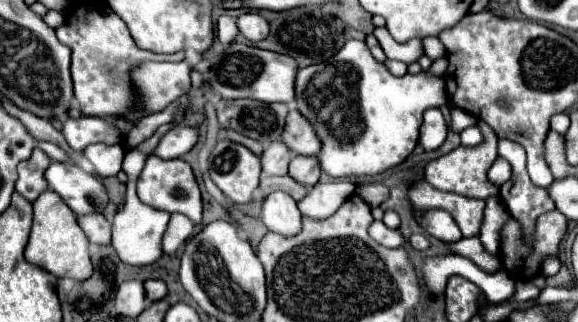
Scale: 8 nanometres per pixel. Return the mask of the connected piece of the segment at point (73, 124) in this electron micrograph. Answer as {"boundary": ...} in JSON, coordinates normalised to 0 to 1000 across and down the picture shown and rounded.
{"boundary":[[[163,360],[118,366],[114,379],[107,379],[107,416],[125,466],[142,472],[152,447],[183,441],[180,435],[183,385],[194,385],[194,379],[183,379],[183,373],[163,366]]]}

